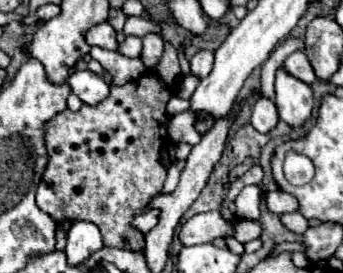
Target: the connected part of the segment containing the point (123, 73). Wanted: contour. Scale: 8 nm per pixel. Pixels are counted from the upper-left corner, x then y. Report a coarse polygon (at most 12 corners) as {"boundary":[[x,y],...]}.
{"boundary":[[92,46],[90,56],[124,86],[146,72],[140,58]]}

